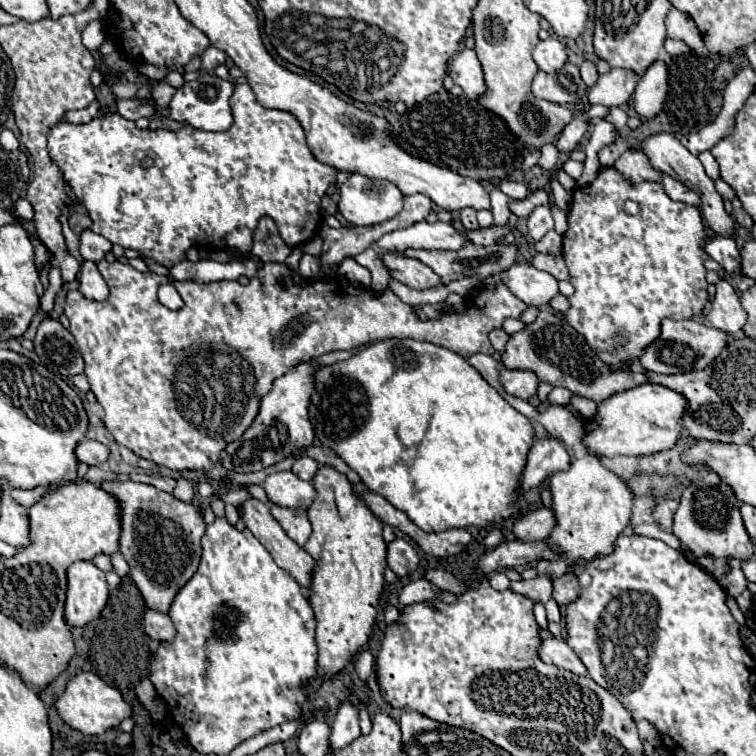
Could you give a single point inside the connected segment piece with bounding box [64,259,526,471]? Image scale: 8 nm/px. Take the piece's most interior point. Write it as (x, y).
(172, 383)

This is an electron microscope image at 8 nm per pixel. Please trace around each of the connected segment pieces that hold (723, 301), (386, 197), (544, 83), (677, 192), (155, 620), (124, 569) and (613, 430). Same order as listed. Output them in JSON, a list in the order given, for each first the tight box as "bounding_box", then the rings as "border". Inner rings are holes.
[{"bounding_box":[704,279,746,335],"border":[[[720,279],[716,283],[712,309],[704,317],[704,325],[734,335],[736,331],[742,329],[744,323],[746,323],[746,311],[740,305],[740,297],[736,295],[736,289],[726,279]]]},{"bounding_box":[338,175,402,225],"border":[[[350,175],[340,187],[338,209],[352,225],[376,225],[402,211],[402,191],[386,179]]]},{"bounding_box":[532,71,580,105],"border":[[[544,71],[536,73],[536,77],[532,81],[532,93],[538,99],[546,99],[546,101],[552,101],[552,103],[558,103],[558,105],[572,105],[580,99],[578,93],[564,89],[558,83],[556,75],[550,75],[550,73],[544,73]]]},{"bounding_box":[662,175,700,207],"border":[[[666,175],[666,177],[662,179],[662,185],[664,185],[664,191],[666,191],[674,201],[684,201],[684,203],[696,205],[696,207],[700,205],[700,197],[698,197],[694,191],[690,191],[684,183],[680,183],[678,179]]]},{"bounding_box":[144,609,176,643],"border":[[[148,609],[146,615],[144,615],[144,631],[150,639],[158,641],[158,643],[164,643],[164,641],[172,641],[176,631],[174,631],[174,623],[168,615],[164,613],[158,613],[158,611],[152,611]]]},{"bounding_box":[110,553,130,577],"border":[[[114,553],[114,555],[110,557],[110,561],[112,561],[112,571],[114,571],[116,575],[124,577],[124,575],[130,571],[130,567],[128,567],[126,559],[122,557],[122,553]]]},{"bounding_box":[584,383,686,457],"border":[[[642,383],[638,387],[610,395],[600,407],[586,431],[584,443],[590,451],[604,457],[616,455],[652,455],[672,449],[682,433],[682,417],[686,413],[686,397],[658,383]]]}]

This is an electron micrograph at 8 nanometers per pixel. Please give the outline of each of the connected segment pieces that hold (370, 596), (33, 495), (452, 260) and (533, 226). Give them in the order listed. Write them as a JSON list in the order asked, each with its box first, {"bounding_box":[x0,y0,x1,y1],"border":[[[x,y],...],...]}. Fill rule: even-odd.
[{"bounding_box":[304,465,386,677],"border":[[[320,465],[314,487],[318,491],[314,503],[308,509],[308,519],[312,523],[312,535],[304,549],[314,557],[314,577],[310,587],[310,605],[316,615],[316,643],[318,643],[318,677],[330,677],[342,671],[350,657],[368,641],[372,625],[376,619],[376,609],[380,595],[384,591],[384,569],[386,569],[386,543],[382,539],[380,519],[362,503],[362,499],[352,491],[352,483],[346,475],[338,473],[332,465]]]},{"bounding_box":[12,487,48,507],"border":[[[36,487],[36,489],[30,489],[30,491],[24,491],[24,489],[12,489],[12,499],[22,505],[22,507],[32,507],[34,503],[38,503],[44,495],[46,495],[48,489],[44,487]]]},{"bounding_box":[400,243,516,283],"border":[[[470,243],[458,251],[402,251],[400,255],[426,263],[442,277],[444,283],[450,283],[466,275],[482,281],[498,269],[514,265],[516,253],[516,245],[476,247]]]},{"bounding_box":[528,205,554,241],"border":[[[550,205],[536,207],[528,217],[528,233],[532,235],[534,241],[540,241],[546,235],[546,231],[550,231],[552,227],[554,227],[554,221],[550,213]]]}]

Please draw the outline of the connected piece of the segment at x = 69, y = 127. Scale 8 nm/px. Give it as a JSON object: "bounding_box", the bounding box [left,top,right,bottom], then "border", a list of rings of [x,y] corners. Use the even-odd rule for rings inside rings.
{"bounding_box":[48,83,336,267],"border":[[[248,83],[244,85],[236,85],[234,89],[234,95],[230,99],[232,103],[232,113],[234,113],[234,123],[228,131],[224,133],[210,133],[210,131],[200,131],[196,127],[190,127],[190,125],[184,125],[180,131],[168,131],[168,129],[138,129],[134,121],[128,121],[124,117],[120,117],[118,113],[106,113],[106,115],[100,115],[100,117],[94,117],[90,123],[82,123],[82,125],[74,125],[74,123],[68,123],[64,117],[50,129],[48,133],[48,153],[52,157],[52,161],[58,165],[60,173],[62,173],[62,179],[64,183],[70,185],[70,189],[74,191],[76,199],[82,201],[82,205],[88,209],[88,215],[92,217],[92,225],[90,227],[94,233],[110,239],[112,243],[118,243],[122,245],[124,249],[136,249],[140,251],[140,255],[144,259],[154,259],[156,263],[164,265],[164,267],[172,267],[174,263],[180,263],[184,261],[184,255],[190,247],[204,247],[204,241],[206,245],[210,245],[208,249],[218,249],[218,237],[226,243],[228,249],[238,249],[242,255],[250,255],[250,249],[252,249],[252,235],[254,235],[254,229],[258,225],[258,219],[262,215],[270,215],[276,225],[278,225],[278,231],[280,231],[280,237],[284,239],[284,243],[288,247],[298,247],[302,245],[304,241],[312,239],[316,233],[318,233],[318,225],[320,225],[320,201],[322,197],[326,195],[326,189],[328,185],[332,185],[336,181],[336,169],[330,167],[330,165],[324,165],[320,163],[308,149],[306,145],[306,137],[304,137],[304,131],[300,127],[300,123],[286,111],[276,111],[276,109],[266,109],[262,107],[256,97],[254,97],[254,91]],[[150,157],[152,159],[152,165],[150,167],[142,167],[142,159]]]}

